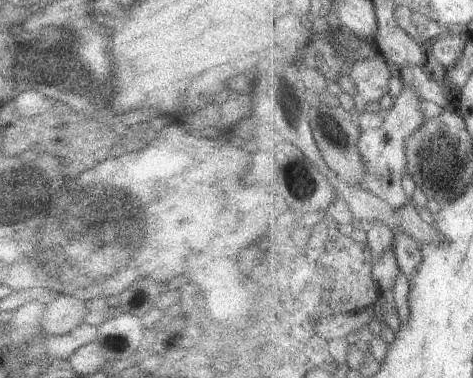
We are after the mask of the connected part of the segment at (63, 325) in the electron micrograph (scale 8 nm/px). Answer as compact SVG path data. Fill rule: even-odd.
M59 295L55 301L44 306L40 317L43 333L61 337L71 333L85 319L85 303L72 295Z

